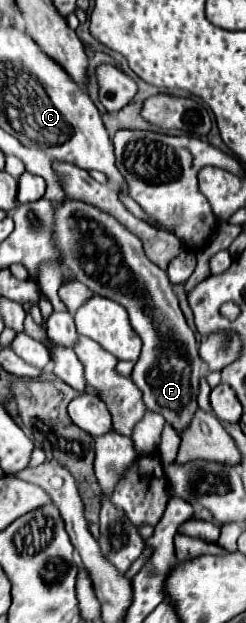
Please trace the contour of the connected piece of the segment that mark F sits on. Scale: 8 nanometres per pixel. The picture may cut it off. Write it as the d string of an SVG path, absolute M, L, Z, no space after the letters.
M64 199L62 205L56 207L56 241L60 241L60 249L64 249L64 265L72 269L74 277L78 281L84 281L88 289L92 289L96 295L108 297L128 311L128 319L136 335L142 339L142 353L132 369L130 379L136 387L140 387L146 411L160 413L176 433L182 433L184 427L192 421L194 413L198 411L198 383L200 375L204 373L204 363L198 355L198 343L194 337L194 331L186 325L186 319L180 311L178 297L172 291L172 285L168 281L168 275L152 265L152 261L146 257L140 239L124 229L116 221L116 217L104 213L102 209L94 209L94 205L76 201L76 199Z

